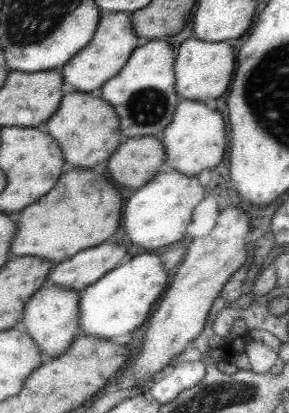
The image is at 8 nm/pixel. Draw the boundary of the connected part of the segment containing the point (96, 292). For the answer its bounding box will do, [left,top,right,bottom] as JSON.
[79,254,169,339]

